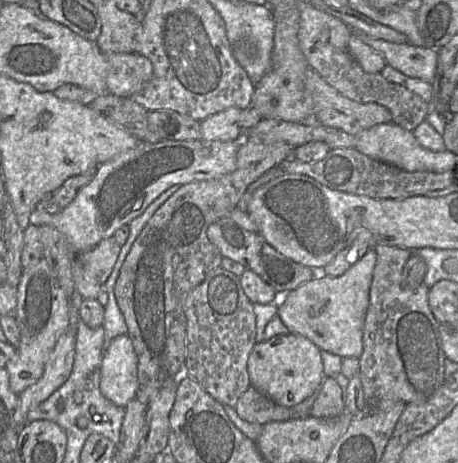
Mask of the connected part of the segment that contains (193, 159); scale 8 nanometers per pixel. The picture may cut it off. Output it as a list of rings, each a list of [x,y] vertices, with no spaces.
[[[203,139],[162,140],[157,143],[140,141],[135,147],[100,165],[93,179],[79,190],[74,200],[62,211],[50,214],[34,208],[29,222],[38,227],[51,225],[65,236],[72,252],[75,289],[83,299],[97,299],[103,286],[86,275],[79,256],[103,239],[112,237],[119,228],[140,216],[170,187],[210,180],[233,172],[236,169],[239,143]]]

